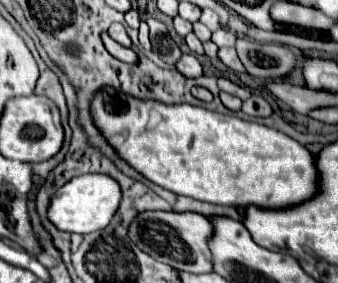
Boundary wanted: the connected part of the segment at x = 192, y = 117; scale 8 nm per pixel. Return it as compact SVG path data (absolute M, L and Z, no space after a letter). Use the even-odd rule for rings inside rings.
M102 87L96 91L90 103L92 119L104 139L114 147L114 151L140 175L152 183L192 199L234 205L234 207L264 207L280 209L298 205L310 199L316 191L316 169L314 157L294 139L280 133L278 129L250 123L234 115L220 115L204 107L192 105L162 105L162 101L138 101L128 93L118 93L118 89Z

